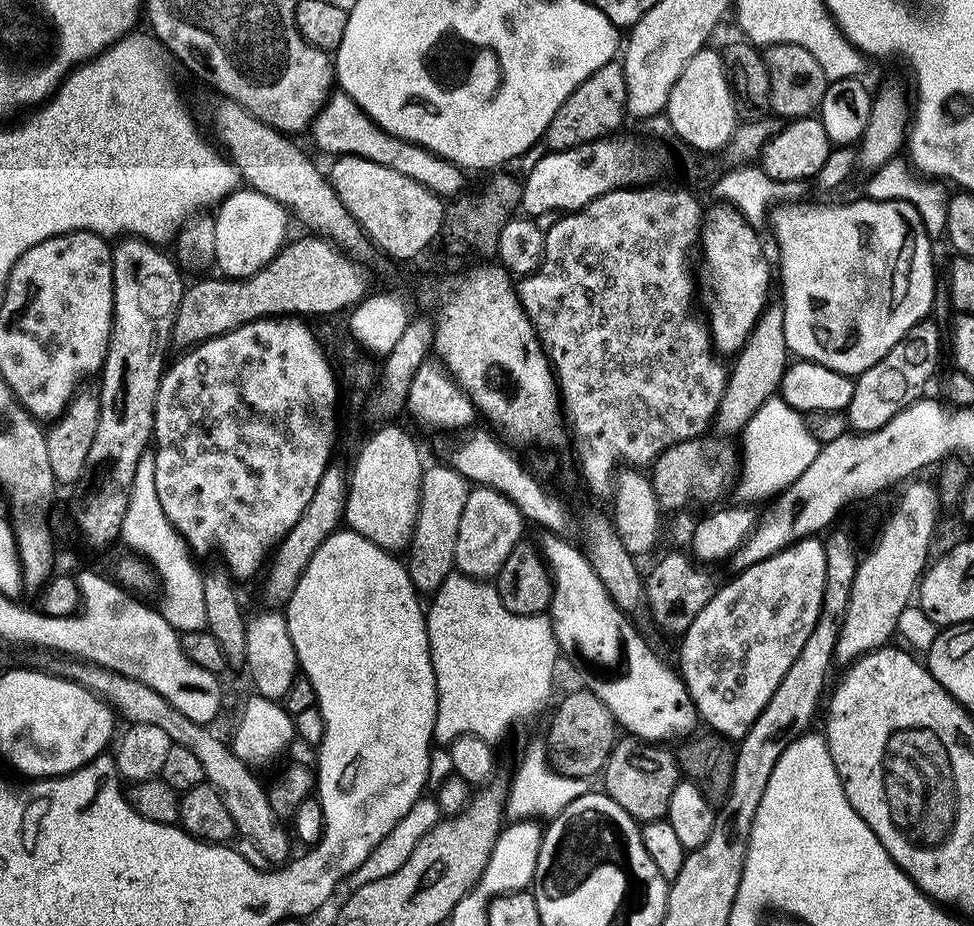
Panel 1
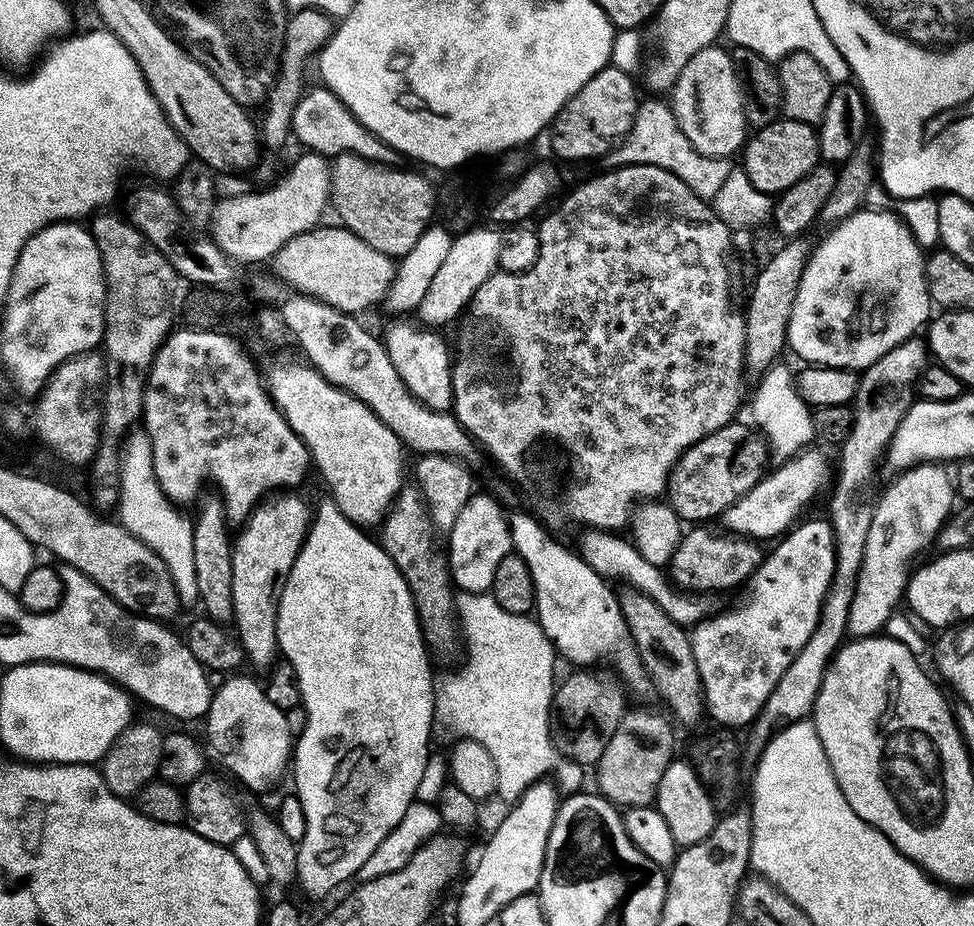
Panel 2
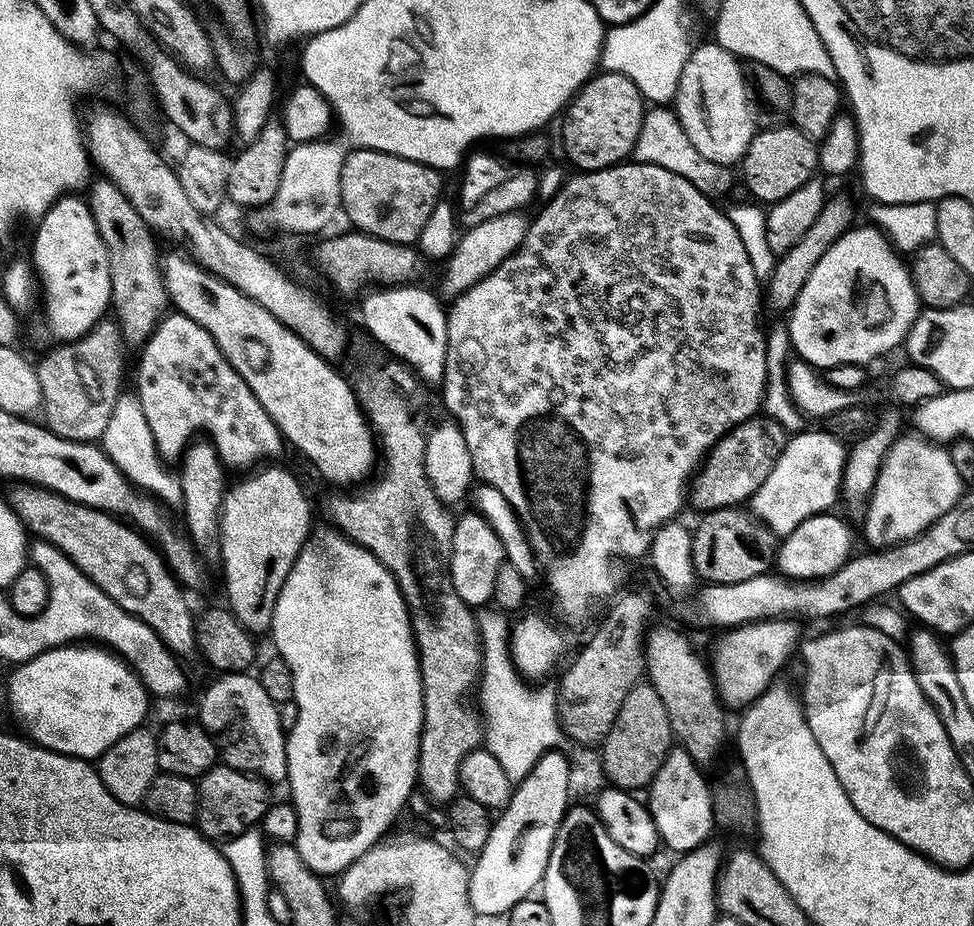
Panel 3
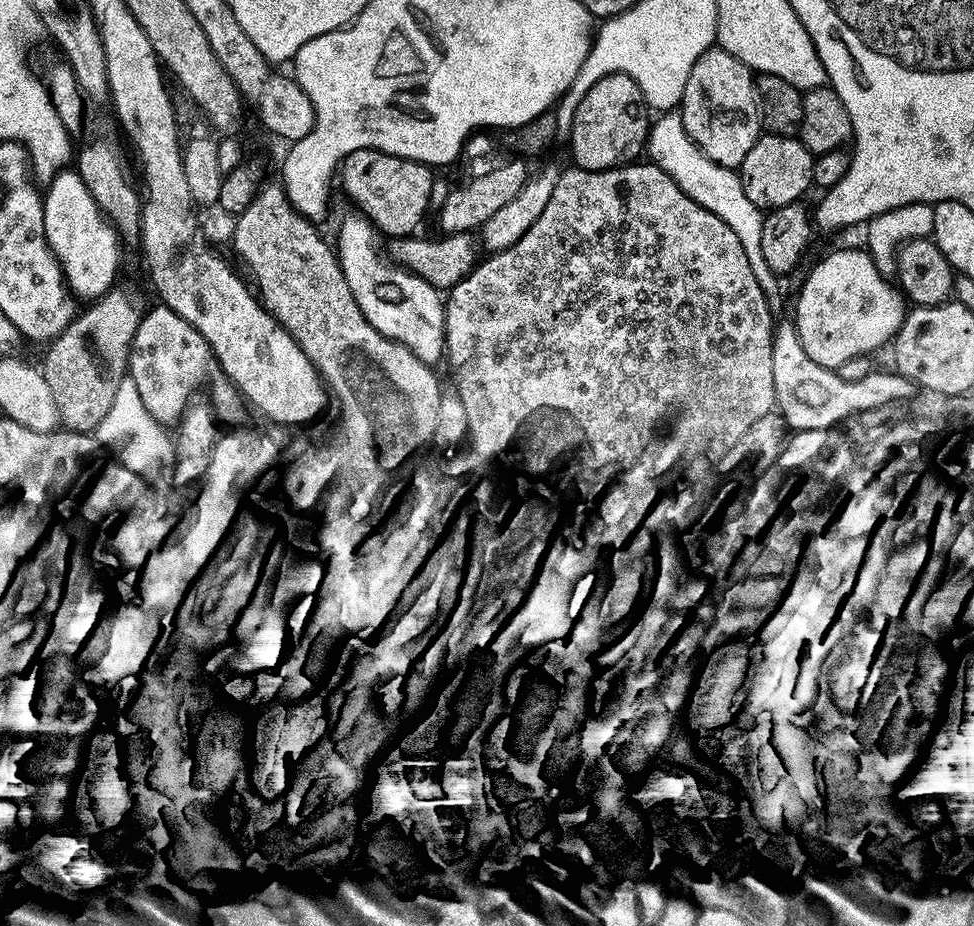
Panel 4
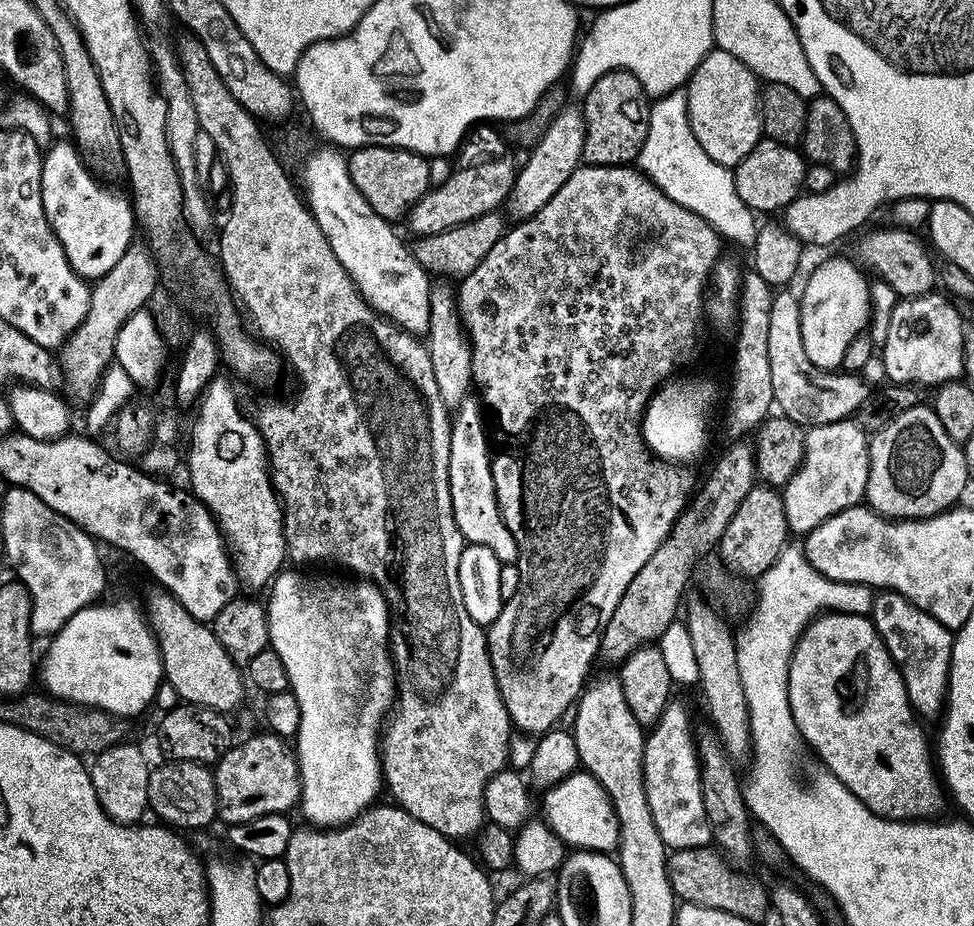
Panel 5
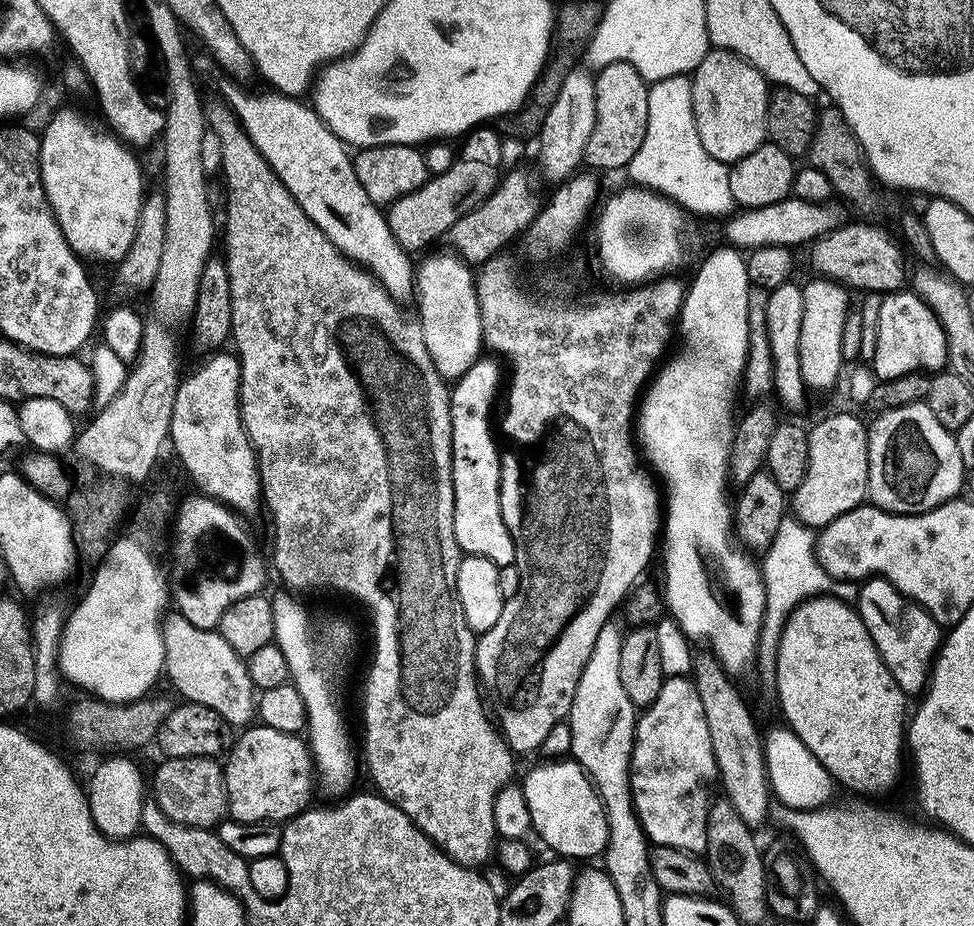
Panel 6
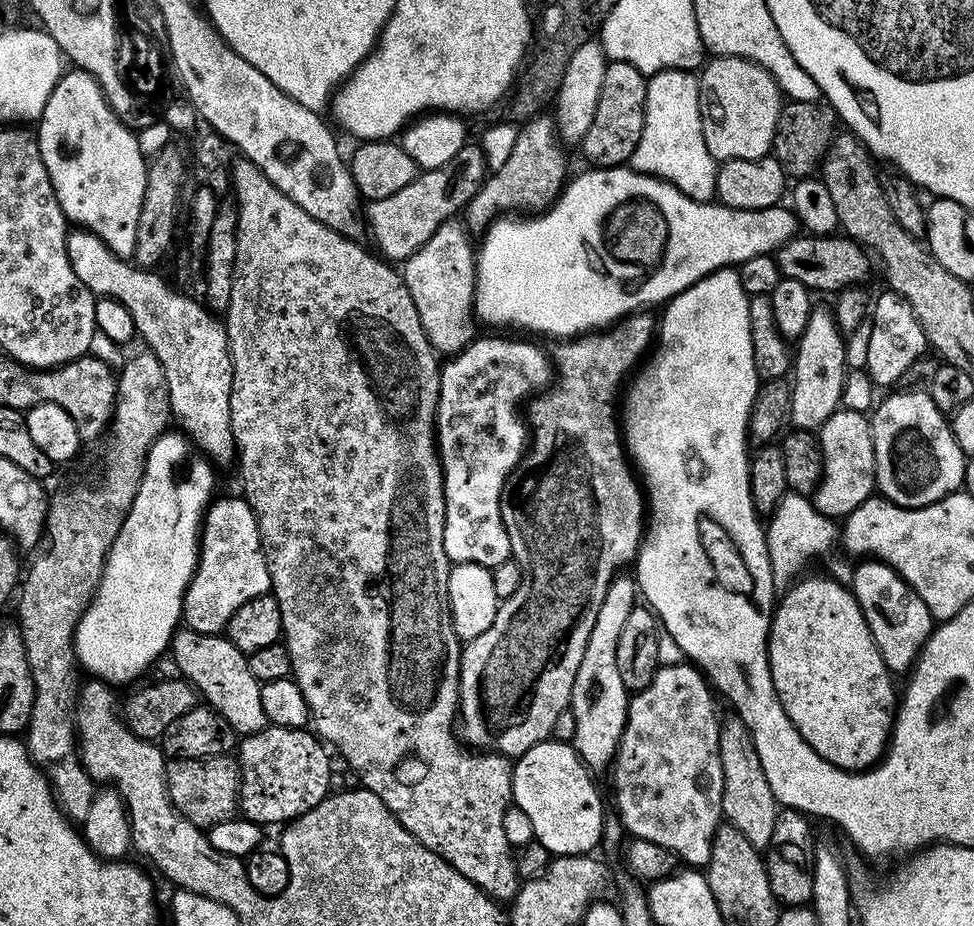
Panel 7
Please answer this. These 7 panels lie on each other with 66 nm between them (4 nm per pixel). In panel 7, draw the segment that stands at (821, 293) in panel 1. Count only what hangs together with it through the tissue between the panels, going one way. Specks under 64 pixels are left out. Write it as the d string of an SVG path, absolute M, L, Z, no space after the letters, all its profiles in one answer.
M813 310L810 314L810 322L804 324L804 333L800 335L798 347L794 352L794 387L792 389L792 419L790 421L793 429L819 430L836 409L842 404L844 395L844 340L840 327L836 325L836 317L831 311L820 312Z

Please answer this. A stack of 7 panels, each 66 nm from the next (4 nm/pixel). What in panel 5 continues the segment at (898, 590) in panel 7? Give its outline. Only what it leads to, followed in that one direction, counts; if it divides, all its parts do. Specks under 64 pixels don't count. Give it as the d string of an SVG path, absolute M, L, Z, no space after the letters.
M880 590L873 595L870 619L890 658L895 662L896 669L902 674L902 682L913 709L921 717L939 717L945 711L948 699L948 667L952 661L953 629L942 626L938 618L914 606L902 594L889 590Z

